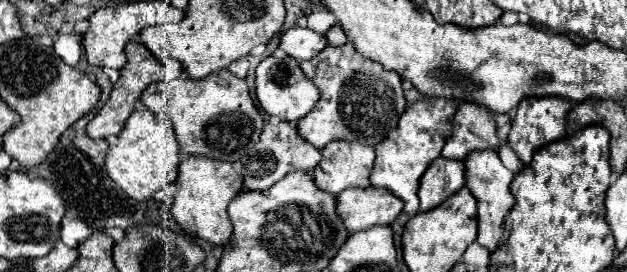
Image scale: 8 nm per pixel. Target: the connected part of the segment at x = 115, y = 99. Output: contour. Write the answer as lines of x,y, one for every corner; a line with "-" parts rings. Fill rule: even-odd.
131,40
131,42
125,46
125,54
127,54
127,64
125,64
125,68
121,70
121,76
119,76
119,80
115,82
109,100
99,108
99,112
95,114
95,118
87,124
87,130
85,130
87,136
93,136
93,138
117,136
117,134
123,130
125,120
129,118
129,114
135,110
135,102
139,100
139,96
143,94
143,90
145,90
151,82
165,82
165,80
183,76
183,68
181,68
179,62
167,60
167,64
165,64
163,60
157,60
157,56
153,56
153,54
151,54
143,44
139,44
137,40

